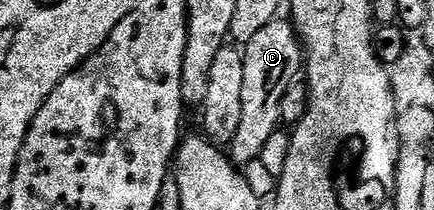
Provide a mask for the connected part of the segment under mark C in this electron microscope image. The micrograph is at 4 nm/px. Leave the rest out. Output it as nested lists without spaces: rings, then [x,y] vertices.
[[[286,18],[283,19],[271,19],[242,48],[245,77],[241,88],[241,125],[237,129],[237,137],[233,137],[229,145],[229,158],[240,169],[258,159],[269,137],[280,130],[282,98],[305,71],[305,52],[299,34]]]

